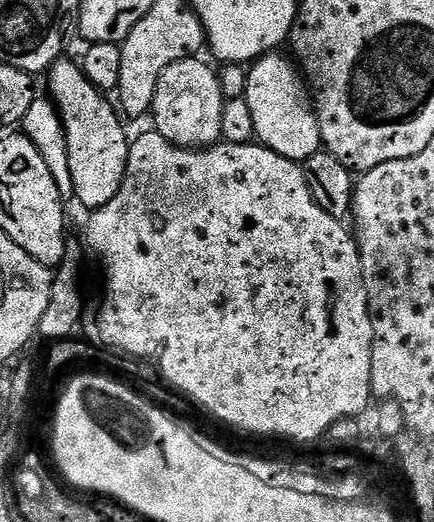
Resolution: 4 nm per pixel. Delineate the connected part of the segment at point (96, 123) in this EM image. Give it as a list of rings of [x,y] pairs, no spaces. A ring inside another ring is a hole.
[[[65,56],[47,71],[48,90],[55,103],[60,122],[64,126],[66,148],[69,154],[70,177],[73,180],[75,201],[94,211],[110,204],[118,196],[118,188],[126,173],[130,134],[120,123],[121,115],[117,107],[107,102],[105,95],[84,74],[79,61],[71,62]],[[120,117],[120,118],[119,118]]]

